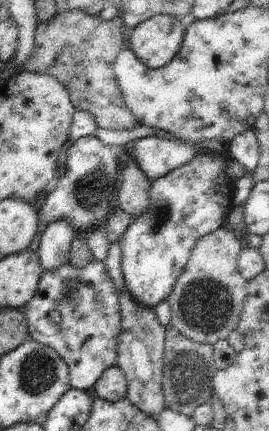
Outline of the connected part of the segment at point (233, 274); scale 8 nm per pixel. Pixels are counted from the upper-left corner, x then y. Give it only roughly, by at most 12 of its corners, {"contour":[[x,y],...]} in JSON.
{"contour":[[198,239],[167,298],[169,325],[212,346],[237,330],[245,242]]}

